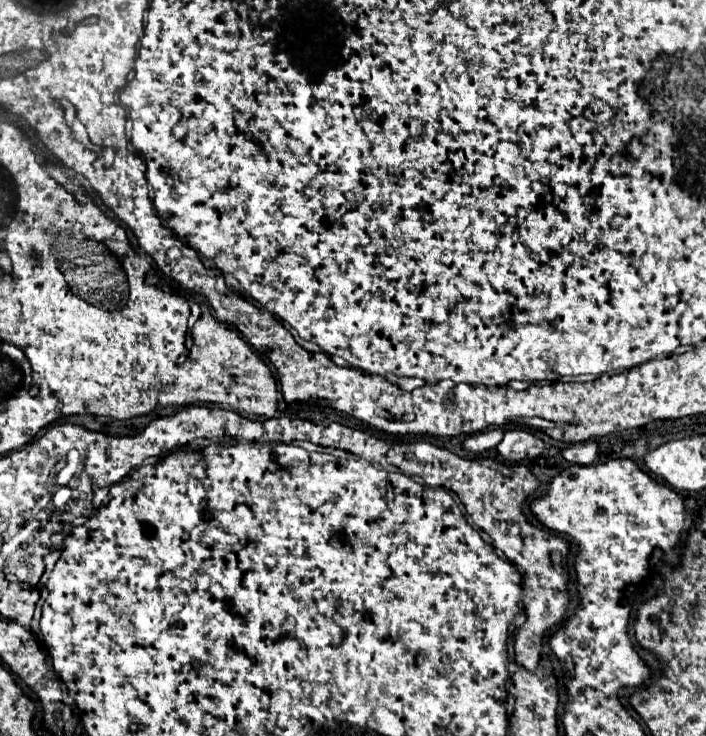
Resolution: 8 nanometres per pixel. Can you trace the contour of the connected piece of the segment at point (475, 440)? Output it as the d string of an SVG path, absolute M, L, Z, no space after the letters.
M486 430L486 432L478 432L478 434L472 434L464 440L464 448L468 452L486 452L486 450L492 450L498 446L498 442L502 440L504 432L502 430Z

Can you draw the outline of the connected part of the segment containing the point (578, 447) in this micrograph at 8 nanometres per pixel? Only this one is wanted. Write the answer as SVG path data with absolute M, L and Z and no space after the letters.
M594 440L570 444L568 448L562 450L562 456L572 464L590 464L596 460L596 454L598 454L598 446Z

